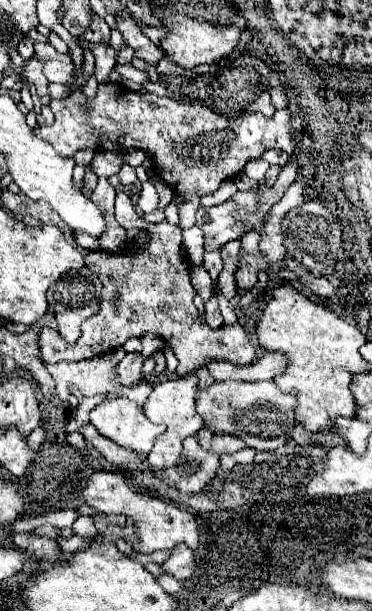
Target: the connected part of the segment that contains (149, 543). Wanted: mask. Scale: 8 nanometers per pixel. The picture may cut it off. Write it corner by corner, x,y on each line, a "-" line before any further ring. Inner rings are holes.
93,473
87,487
79,493
79,497
93,509
105,513
105,515
125,515
133,521
133,525
137,527
137,539
131,541
133,549
141,551
141,553
151,553
157,549
169,551
171,547
175,547
177,543
185,543
187,547
195,549
199,543
199,529
197,529
197,521
191,513
175,507
173,503
161,501
161,497
149,495
141,491
135,491
133,487
127,485
127,479
121,473

